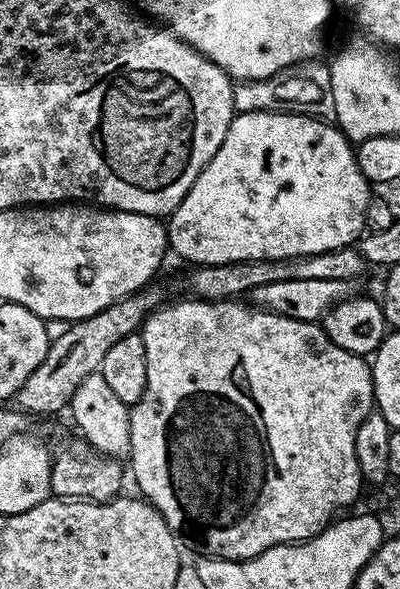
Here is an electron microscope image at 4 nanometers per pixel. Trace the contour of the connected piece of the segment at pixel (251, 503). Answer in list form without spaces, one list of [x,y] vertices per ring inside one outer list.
[[[195,296],[189,297],[189,299],[189,302],[170,303],[171,301],[169,301],[167,304],[160,306],[159,309],[148,315],[142,327],[144,343],[146,344],[146,392],[142,392],[142,400],[138,400],[130,410],[130,428],[132,429],[132,453],[130,455],[132,470],[130,466],[130,474],[131,477],[132,474],[136,477],[136,482],[140,485],[141,491],[139,490],[139,493],[156,507],[157,512],[164,517],[173,534],[179,536],[183,541],[185,538],[190,545],[197,546],[200,552],[213,558],[227,558],[229,562],[239,562],[249,558],[257,558],[262,552],[266,552],[275,546],[286,546],[313,538],[314,535],[324,531],[325,526],[329,525],[337,515],[347,511],[349,509],[347,506],[360,494],[362,479],[358,468],[358,460],[354,456],[354,436],[358,436],[358,424],[362,424],[362,420],[366,420],[366,416],[373,413],[374,410],[371,365],[361,355],[351,354],[342,348],[338,348],[328,339],[328,334],[325,332],[323,325],[294,320],[290,316],[282,316],[281,314],[273,314],[271,310],[261,310],[252,304],[243,306],[240,300],[204,301]]]

